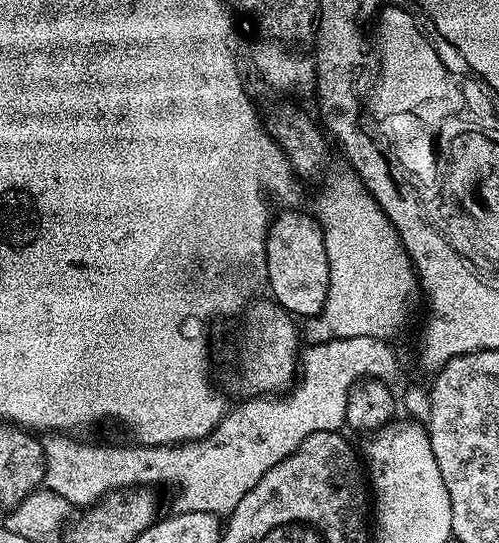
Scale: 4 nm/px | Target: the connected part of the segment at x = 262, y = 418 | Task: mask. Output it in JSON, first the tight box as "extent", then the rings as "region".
{"extent":[40,336,398,516],"region":[[[370,336],[332,338],[328,342],[310,344],[300,354],[300,377],[285,396],[254,396],[242,400],[238,407],[229,409],[220,424],[208,436],[195,442],[184,442],[177,446],[89,446],[77,442],[77,437],[62,432],[46,432],[40,441],[46,461],[45,489],[68,500],[71,507],[89,508],[102,501],[108,494],[125,492],[131,488],[154,488],[152,486],[175,486],[178,495],[173,509],[188,514],[204,512],[228,516],[264,480],[264,472],[276,468],[282,460],[292,456],[314,432],[341,431],[346,420],[348,392],[363,380],[381,381],[387,384],[398,376],[398,362],[391,346],[385,339]]]}

